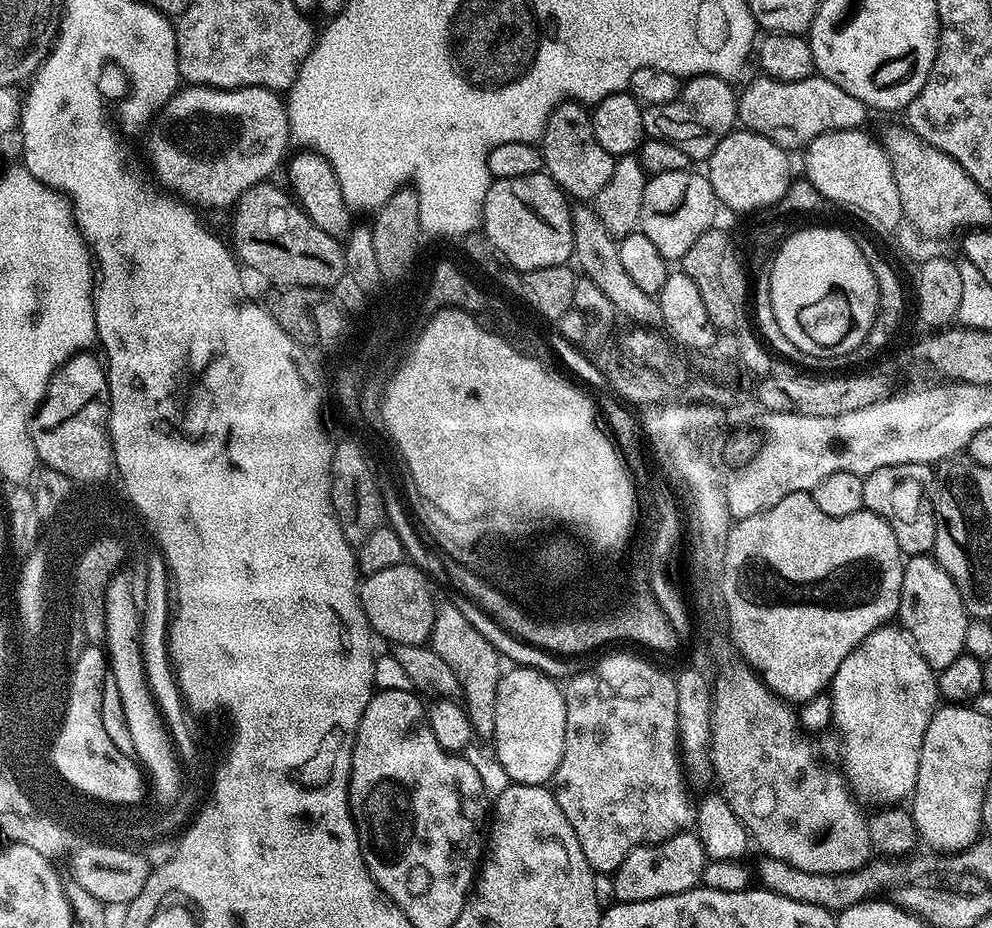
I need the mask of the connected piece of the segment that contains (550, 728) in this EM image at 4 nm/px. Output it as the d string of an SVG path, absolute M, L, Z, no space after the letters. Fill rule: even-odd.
M512 668L503 673L498 686L496 703L496 734L494 751L498 762L506 770L513 784L547 785L562 762L566 742L566 702L561 685L556 685L548 676L543 676L536 668Z

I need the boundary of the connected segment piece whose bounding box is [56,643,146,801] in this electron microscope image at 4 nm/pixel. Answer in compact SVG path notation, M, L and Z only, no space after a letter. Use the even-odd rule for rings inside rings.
M99 644L85 645L77 655L76 676L72 676L72 708L68 708L64 732L59 732L56 740L56 764L60 764L60 772L64 772L72 784L80 784L80 788L88 788L88 792L96 792L96 796L108 796L108 800L143 801L146 796L145 773L127 751L124 753L112 741L100 713L100 699L109 676L105 649Z

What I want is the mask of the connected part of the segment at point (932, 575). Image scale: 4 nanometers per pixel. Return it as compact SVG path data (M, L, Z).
M931 555L913 556L904 565L900 595L899 627L911 636L916 649L934 670L950 666L964 651L966 626L970 617L958 594L958 586Z

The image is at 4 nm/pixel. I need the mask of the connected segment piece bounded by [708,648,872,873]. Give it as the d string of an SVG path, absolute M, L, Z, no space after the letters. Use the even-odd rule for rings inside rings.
M730 648L718 658L718 670L716 678L713 677L712 685L711 738L709 740L708 754L710 754L712 760L714 774L721 786L719 787L721 794L725 797L734 813L744 823L744 827L747 829L753 843L756 842L763 849L762 852L765 855L788 862L800 870L806 870L808 873L846 873L861 868L866 864L872 854L868 819L865 813L860 813L854 804L852 800L853 793L845 775L838 770L837 773L818 764L816 748L810 740L812 738L806 735L803 728L800 727L799 713L793 708L793 705L769 690L764 681L749 667L747 661Z

